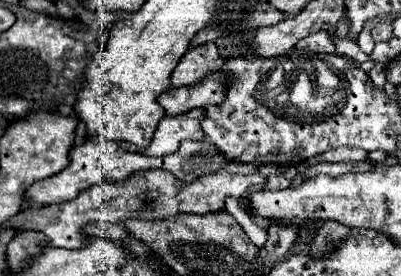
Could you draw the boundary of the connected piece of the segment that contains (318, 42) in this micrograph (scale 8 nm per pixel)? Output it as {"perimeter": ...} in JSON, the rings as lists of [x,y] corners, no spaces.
{"perimeter":[[[317,32],[317,34],[311,34],[311,36],[303,38],[303,40],[299,40],[297,48],[311,50],[311,52],[327,52],[327,54],[335,52],[333,40],[331,40],[331,36],[327,32]]]}

